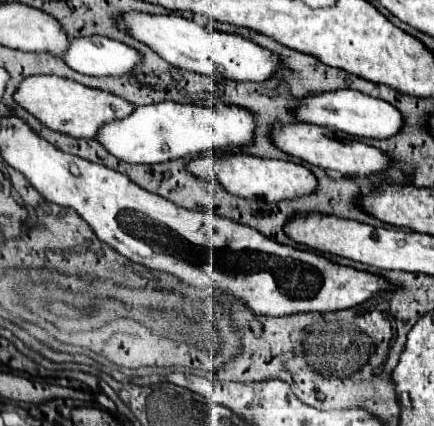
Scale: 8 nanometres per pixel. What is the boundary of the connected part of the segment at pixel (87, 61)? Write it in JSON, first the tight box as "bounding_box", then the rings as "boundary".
{"bounding_box":[61,35,141,77],"boundary":[[[93,35],[69,39],[69,49],[61,59],[79,73],[107,77],[133,71],[141,55],[121,41]]]}

